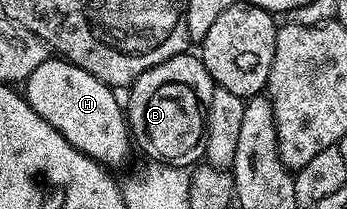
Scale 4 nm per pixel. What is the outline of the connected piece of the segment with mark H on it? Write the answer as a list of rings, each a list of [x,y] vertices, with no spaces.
[[[44,60],[24,81],[23,95],[48,124],[55,126],[55,130],[71,142],[71,146],[98,164],[114,166],[128,158],[131,133],[122,101],[121,104],[117,101],[118,93],[114,89],[87,74],[87,70],[75,66],[70,60]]]

